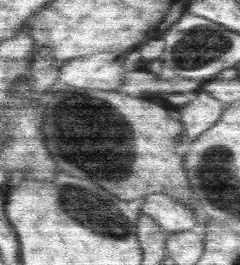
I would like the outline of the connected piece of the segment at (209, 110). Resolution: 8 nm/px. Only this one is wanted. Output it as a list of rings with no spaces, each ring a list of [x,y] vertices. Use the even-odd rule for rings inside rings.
[[[198,93],[198,97],[180,111],[180,119],[184,125],[184,135],[180,137],[180,143],[192,143],[200,133],[210,129],[218,121],[222,111],[224,105],[220,101],[212,99],[208,93]]]

